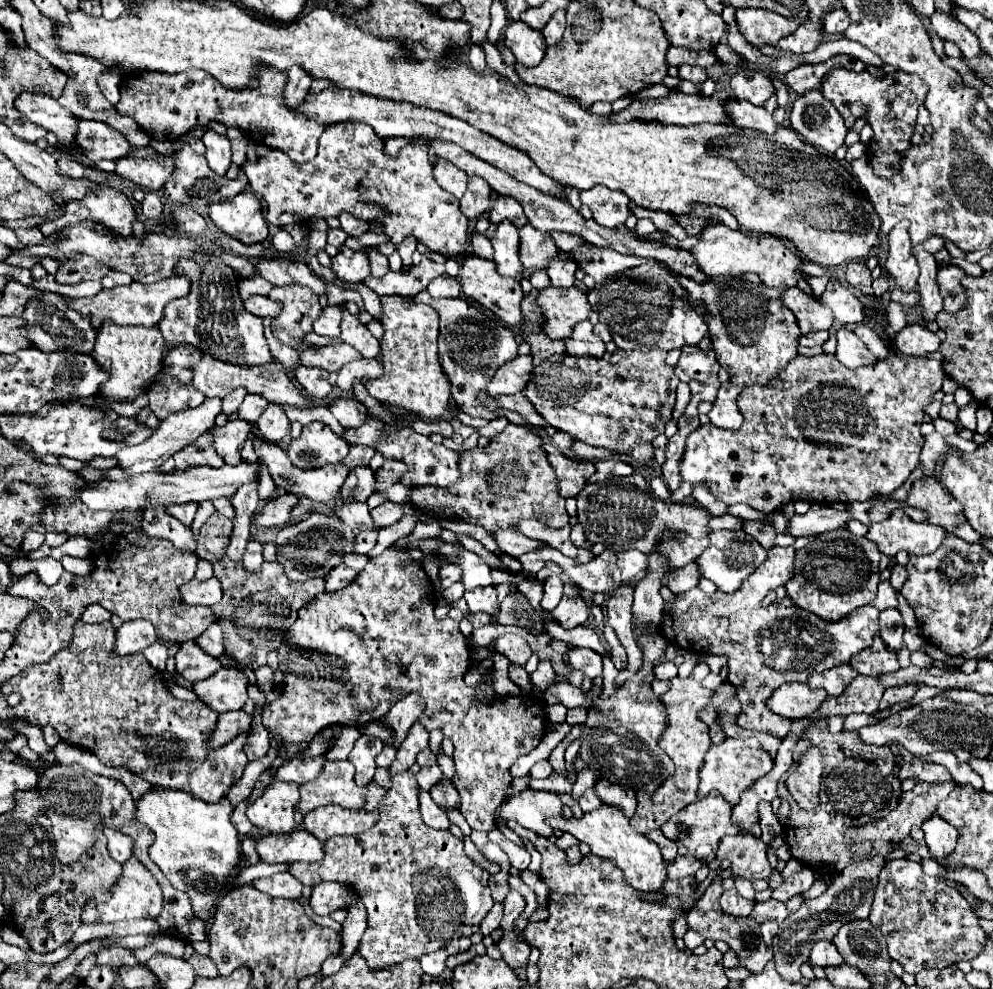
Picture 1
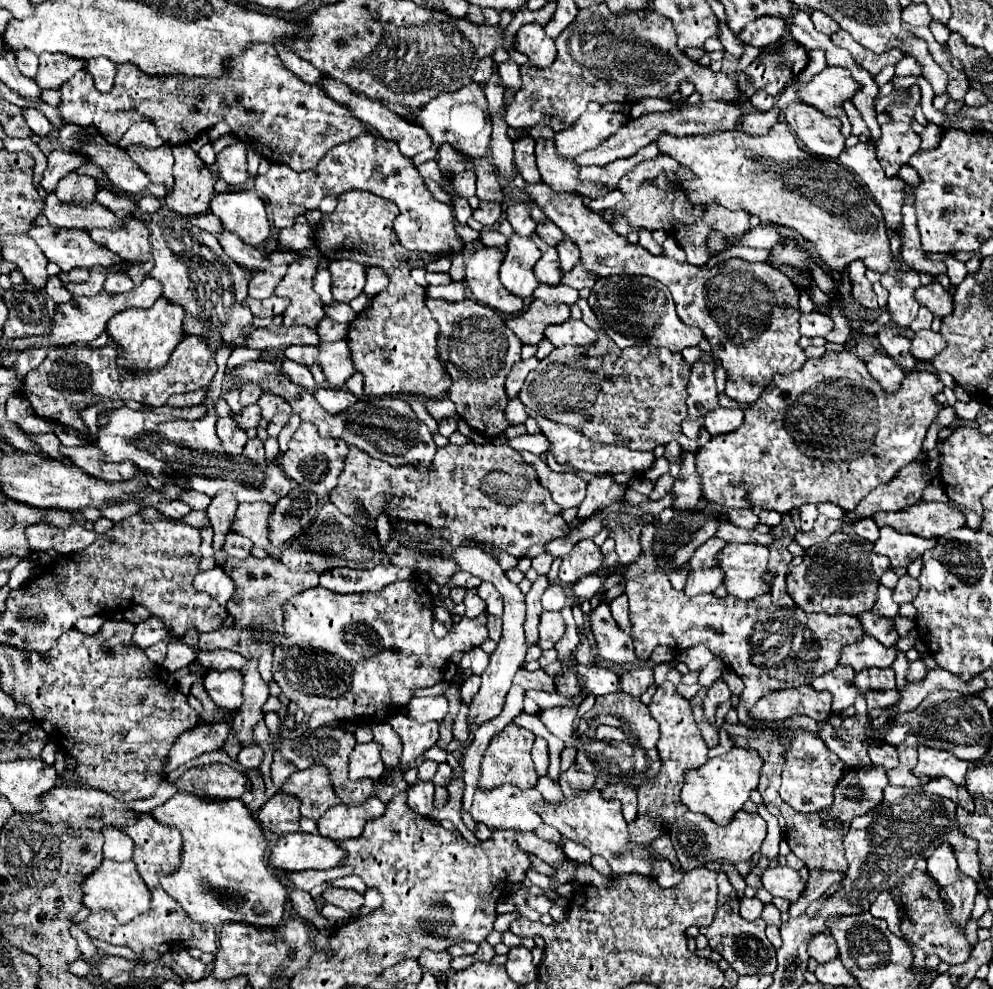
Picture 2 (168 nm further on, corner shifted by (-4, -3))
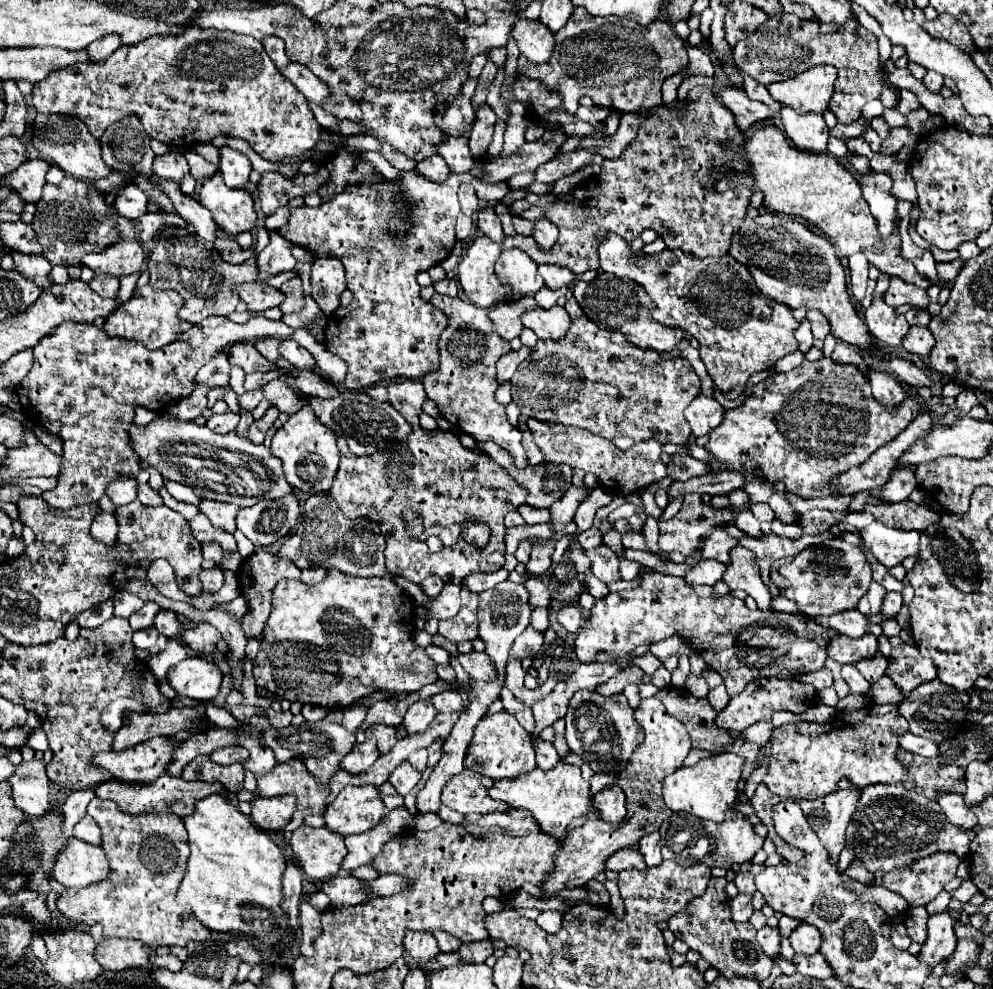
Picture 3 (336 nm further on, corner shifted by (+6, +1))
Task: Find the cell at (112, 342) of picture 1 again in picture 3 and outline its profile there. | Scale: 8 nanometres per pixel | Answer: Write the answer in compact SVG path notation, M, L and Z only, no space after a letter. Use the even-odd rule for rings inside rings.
M141 286L135 288L133 296L129 302L121 304L117 310L113 310L107 320L103 330L109 336L121 336L121 338L129 338L129 340L141 340L145 344L145 348L149 350L157 350L167 346L169 342L173 342L181 332L189 330L191 324L179 320L177 312L183 306L183 296L179 296L179 292L171 292L171 290L155 290L149 286Z

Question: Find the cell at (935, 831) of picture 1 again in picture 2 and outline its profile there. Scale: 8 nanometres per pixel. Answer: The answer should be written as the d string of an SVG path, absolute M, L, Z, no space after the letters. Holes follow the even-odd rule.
M941 844L927 858L927 870L943 886L943 900L951 902L951 916L959 926L965 926L973 910L973 900L977 894L977 882L965 872L959 872L955 852L951 844Z

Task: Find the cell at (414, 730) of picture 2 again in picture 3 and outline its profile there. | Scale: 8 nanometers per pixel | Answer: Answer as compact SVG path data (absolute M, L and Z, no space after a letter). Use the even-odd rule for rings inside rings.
M417 700L415 704L411 704L411 708L405 714L403 724L407 726L407 732L425 732L427 726L431 724L431 720L435 718L437 710L433 708L431 700Z

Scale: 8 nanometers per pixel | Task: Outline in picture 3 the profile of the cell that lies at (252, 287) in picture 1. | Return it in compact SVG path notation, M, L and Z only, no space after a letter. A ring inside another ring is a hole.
M271 232L269 246L259 254L259 280L267 280L279 272L293 270L297 260L291 254L293 244L283 240L277 232Z

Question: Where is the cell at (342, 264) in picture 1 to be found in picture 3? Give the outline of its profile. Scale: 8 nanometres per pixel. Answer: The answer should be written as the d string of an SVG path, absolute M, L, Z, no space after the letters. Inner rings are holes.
M317 258L313 262L311 296L327 316L339 308L339 296L345 288L345 270L337 258Z

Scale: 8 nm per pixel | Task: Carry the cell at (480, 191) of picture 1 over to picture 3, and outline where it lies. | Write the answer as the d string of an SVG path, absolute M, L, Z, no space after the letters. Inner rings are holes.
M485 206L485 208L481 208L481 210L479 210L477 224L479 224L479 228L481 228L481 230L483 230L483 232L493 240L493 242L497 242L497 244L501 244L501 242L503 242L505 234L503 234L501 220L499 220L499 216L495 214L493 206Z

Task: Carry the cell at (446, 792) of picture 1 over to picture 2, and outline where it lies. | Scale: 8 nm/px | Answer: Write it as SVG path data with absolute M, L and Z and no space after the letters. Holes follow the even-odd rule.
M443 762L443 764L439 764L437 774L433 776L433 784L435 786L449 786L449 782L451 782L451 766L447 762Z

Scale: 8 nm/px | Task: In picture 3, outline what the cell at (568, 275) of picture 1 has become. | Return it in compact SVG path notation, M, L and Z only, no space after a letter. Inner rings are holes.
M539 218L539 220L535 220L531 236L535 238L535 242L539 244L541 250L549 250L557 240L557 228L549 220Z

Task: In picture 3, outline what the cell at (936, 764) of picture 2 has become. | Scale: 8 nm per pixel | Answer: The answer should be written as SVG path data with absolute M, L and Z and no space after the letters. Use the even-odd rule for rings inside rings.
M905 732L899 736L899 746L913 752L913 754L921 754L921 756L937 756L937 744L933 740L915 736L911 732Z

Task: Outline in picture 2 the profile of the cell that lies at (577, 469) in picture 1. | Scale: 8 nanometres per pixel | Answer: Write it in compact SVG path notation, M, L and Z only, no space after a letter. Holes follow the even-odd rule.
M521 452L523 460L527 460L527 464L535 466L539 482L551 492L551 498L561 506L561 508L571 508L571 506L579 506L583 502L585 490L587 490L587 482L583 478L579 478L573 472L553 472L545 460L541 460L537 454L531 452Z

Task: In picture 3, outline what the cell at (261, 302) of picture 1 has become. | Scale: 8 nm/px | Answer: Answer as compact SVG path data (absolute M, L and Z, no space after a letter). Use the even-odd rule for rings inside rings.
M259 280L251 282L251 284L237 286L237 294L241 296L241 300L247 304L247 308L251 312L263 312L267 308L279 306L285 300L283 292L271 288L265 282L259 282Z

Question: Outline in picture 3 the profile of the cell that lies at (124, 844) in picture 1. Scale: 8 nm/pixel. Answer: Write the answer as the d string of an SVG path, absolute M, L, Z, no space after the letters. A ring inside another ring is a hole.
M85 814L73 828L73 836L83 840L83 842L89 842L93 846L101 846L101 828L97 826L97 822Z

